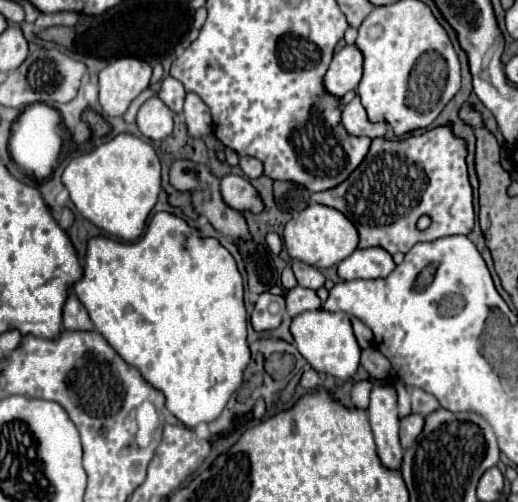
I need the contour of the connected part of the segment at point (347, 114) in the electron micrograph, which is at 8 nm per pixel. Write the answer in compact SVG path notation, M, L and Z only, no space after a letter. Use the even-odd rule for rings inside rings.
M355 97L349 105L345 105L341 109L341 119L343 119L343 127L347 129L349 135L367 135L367 137L375 139L375 137L383 137L387 133L385 123L369 123L359 97Z

